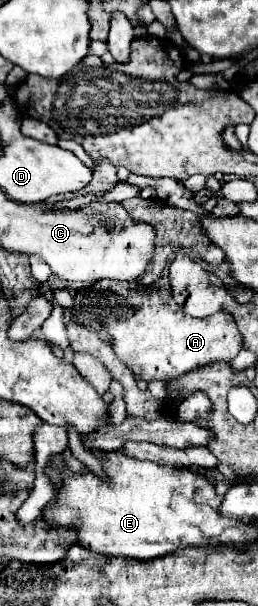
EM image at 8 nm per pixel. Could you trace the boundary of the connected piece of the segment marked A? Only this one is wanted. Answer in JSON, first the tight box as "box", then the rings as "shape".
{"box":[71,284,241,382],"shape":[[[95,284],[89,288],[81,288],[75,294],[75,300],[79,300],[79,302],[75,308],[71,308],[73,322],[77,326],[89,328],[93,332],[101,332],[101,330],[109,332],[111,346],[113,346],[117,358],[133,372],[135,380],[145,380],[145,382],[175,380],[175,378],[187,374],[189,370],[195,370],[197,366],[205,366],[205,364],[217,362],[217,360],[229,362],[241,350],[241,334],[239,334],[231,314],[219,312],[219,314],[213,314],[209,318],[187,316],[187,314],[183,314],[183,310],[173,299],[171,290],[163,290],[163,294],[161,294],[161,290],[157,290],[157,288],[153,288],[153,290],[145,288],[145,292],[141,292],[141,295],[128,293],[125,297],[121,294],[115,294],[111,290],[99,290],[99,286]]]}

